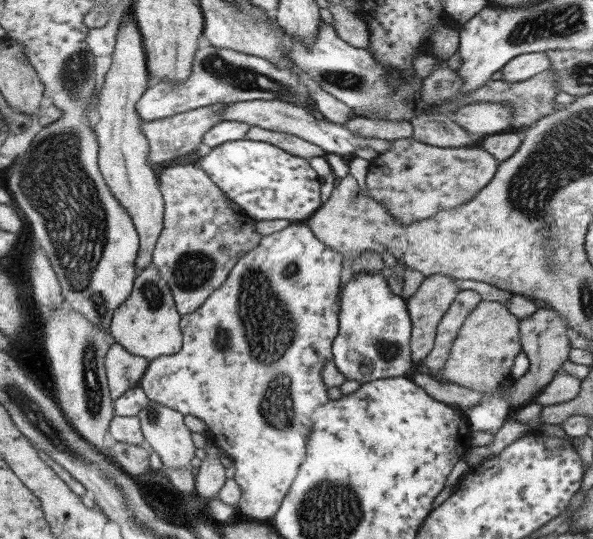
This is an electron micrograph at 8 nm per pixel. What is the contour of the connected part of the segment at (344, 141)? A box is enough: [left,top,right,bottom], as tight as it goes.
[220,99,392,156]

